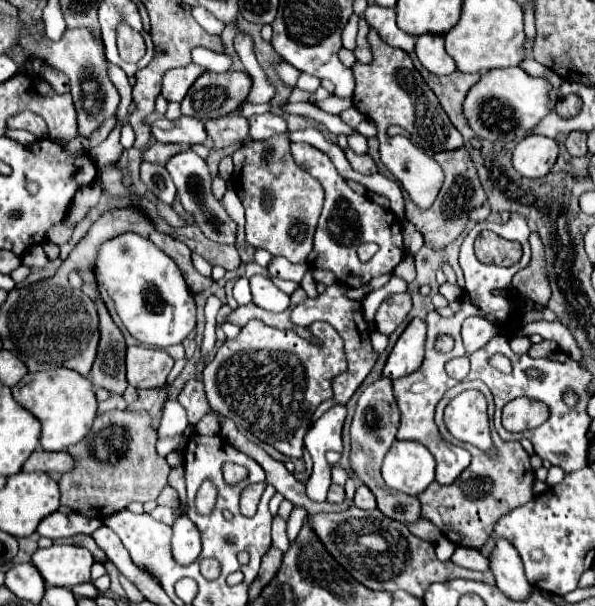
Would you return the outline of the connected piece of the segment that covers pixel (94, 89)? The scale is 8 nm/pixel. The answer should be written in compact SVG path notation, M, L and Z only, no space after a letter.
M37 22L23 38L21 44L29 56L45 60L49 66L59 68L71 80L71 96L77 110L77 132L83 138L89 138L107 118L113 118L119 106L119 92L107 76L103 46L87 30L65 30L59 42L49 42L43 34L43 22Z

